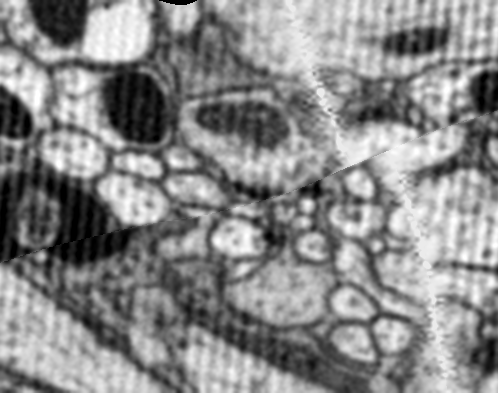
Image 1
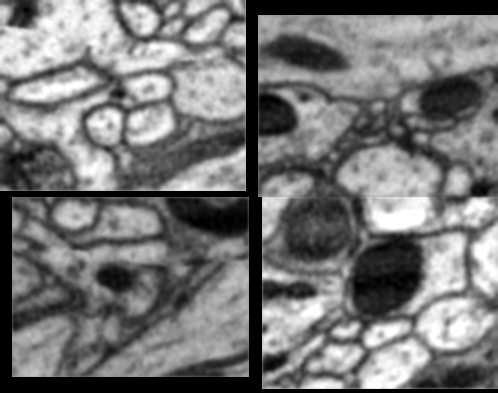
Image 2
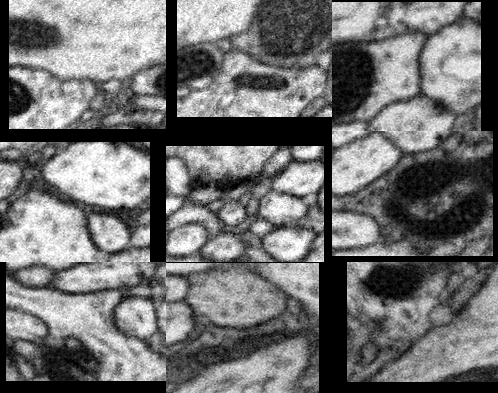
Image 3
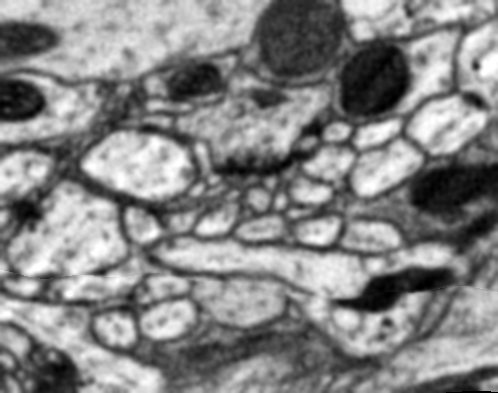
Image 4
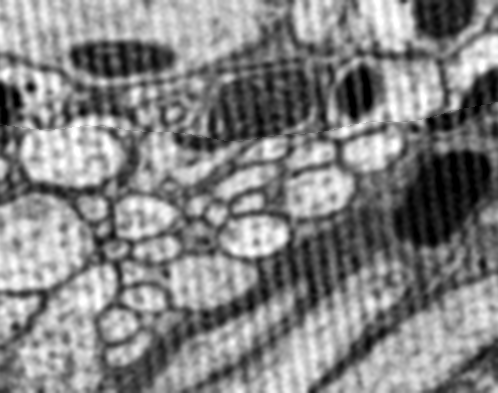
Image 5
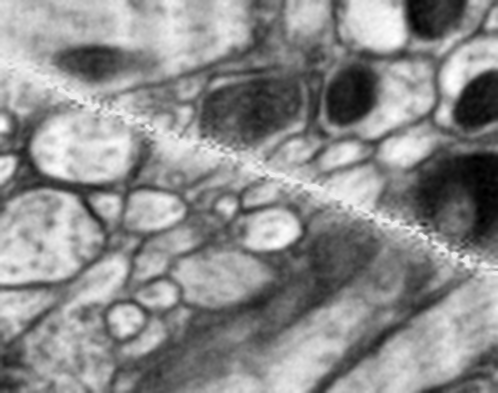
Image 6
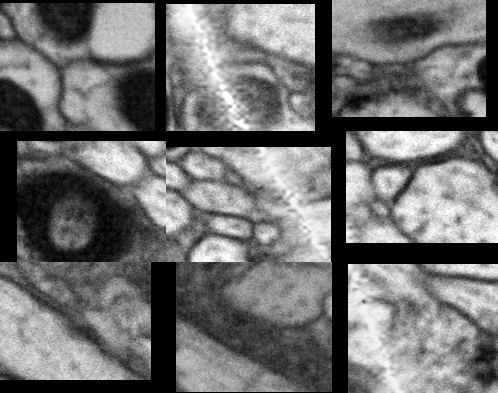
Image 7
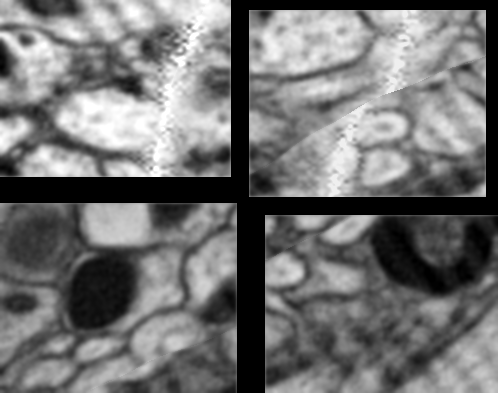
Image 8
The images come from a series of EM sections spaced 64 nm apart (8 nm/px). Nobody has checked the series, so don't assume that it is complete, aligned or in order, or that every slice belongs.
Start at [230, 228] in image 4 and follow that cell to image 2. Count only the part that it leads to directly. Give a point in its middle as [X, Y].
[206, 29]

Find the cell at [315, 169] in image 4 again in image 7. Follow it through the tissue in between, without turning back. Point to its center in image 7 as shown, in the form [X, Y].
[218, 198]

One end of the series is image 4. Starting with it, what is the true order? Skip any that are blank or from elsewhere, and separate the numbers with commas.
4, 3, 2, 8, 1, 7, 6, 5

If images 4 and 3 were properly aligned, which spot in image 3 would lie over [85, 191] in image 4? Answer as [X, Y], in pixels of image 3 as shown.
[55, 200]

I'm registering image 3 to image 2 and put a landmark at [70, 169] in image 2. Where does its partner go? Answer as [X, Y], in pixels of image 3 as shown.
[101, 361]

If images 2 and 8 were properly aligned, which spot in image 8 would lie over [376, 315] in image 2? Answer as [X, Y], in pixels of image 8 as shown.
[93, 328]

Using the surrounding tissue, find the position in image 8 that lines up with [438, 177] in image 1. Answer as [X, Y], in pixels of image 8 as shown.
[75, 154]

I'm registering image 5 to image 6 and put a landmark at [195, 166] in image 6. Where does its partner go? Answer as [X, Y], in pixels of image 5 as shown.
[184, 173]

